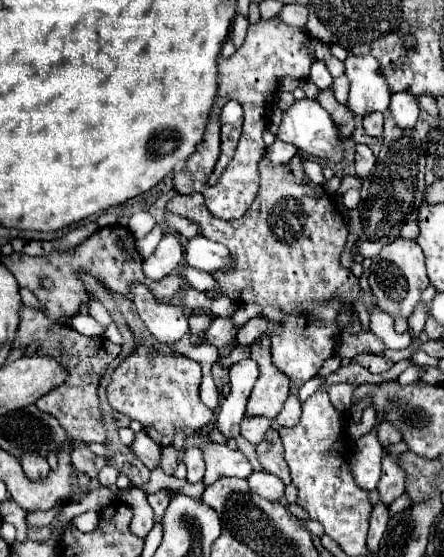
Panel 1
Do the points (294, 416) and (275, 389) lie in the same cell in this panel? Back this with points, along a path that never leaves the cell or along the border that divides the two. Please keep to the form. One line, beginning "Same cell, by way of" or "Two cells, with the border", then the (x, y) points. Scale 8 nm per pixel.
Two cells, with the border (275, 419), (276, 416), (280, 413), (280, 410), (282, 410), (282, 407), (284, 406), (284, 403), (286, 402), (287, 398), (289, 398), (290, 396)

